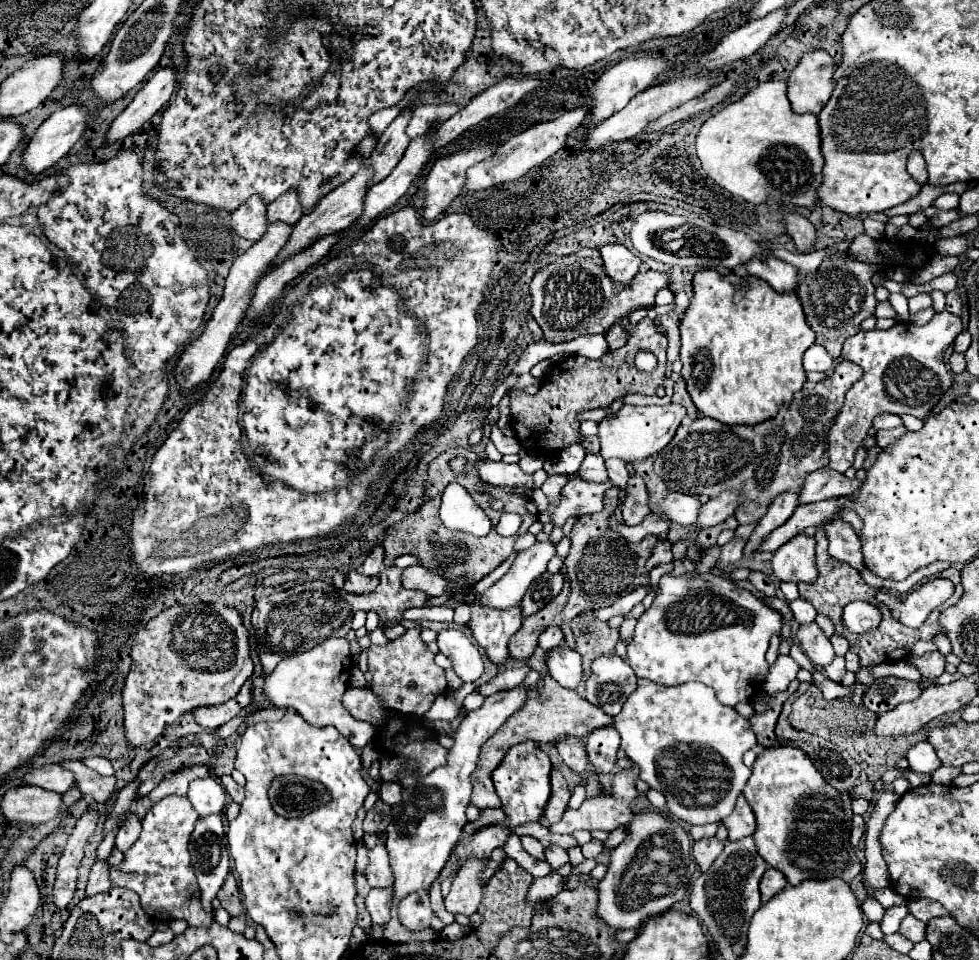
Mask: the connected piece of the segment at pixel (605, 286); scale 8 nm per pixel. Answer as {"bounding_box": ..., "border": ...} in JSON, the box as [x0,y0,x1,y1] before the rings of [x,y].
{"bounding_box":[530,248,668,344],"border":[[[580,248],[578,252],[562,256],[534,274],[530,282],[532,294],[530,312],[536,318],[538,326],[542,328],[544,340],[550,344],[568,342],[588,334],[606,336],[608,330],[622,318],[626,318],[632,310],[652,306],[656,292],[666,286],[668,276],[652,270],[648,270],[646,274],[638,272],[638,276],[634,276],[630,284],[614,284],[602,268],[600,250]]]}

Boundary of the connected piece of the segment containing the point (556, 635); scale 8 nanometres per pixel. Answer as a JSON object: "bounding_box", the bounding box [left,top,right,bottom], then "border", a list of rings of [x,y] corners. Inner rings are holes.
{"bounding_box":[538,626,564,650],"border":[[[550,626],[550,628],[546,628],[546,630],[540,634],[538,644],[540,644],[544,650],[552,650],[552,648],[556,648],[562,640],[564,640],[562,630],[560,630],[558,626]]]}

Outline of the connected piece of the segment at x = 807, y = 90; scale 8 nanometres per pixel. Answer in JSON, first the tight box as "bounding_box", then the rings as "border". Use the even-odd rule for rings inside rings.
{"bounding_box":[786,50,836,114],"border":[[[824,50],[806,52],[786,78],[786,92],[796,114],[818,114],[834,90],[836,64]]]}

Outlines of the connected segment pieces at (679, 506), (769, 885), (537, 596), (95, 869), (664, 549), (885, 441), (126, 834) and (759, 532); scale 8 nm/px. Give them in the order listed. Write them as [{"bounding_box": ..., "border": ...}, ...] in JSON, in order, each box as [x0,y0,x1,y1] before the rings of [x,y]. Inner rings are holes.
[{"bounding_box":[660,492,700,526],"border":[[[670,492],[660,502],[660,510],[662,510],[662,516],[666,520],[676,522],[680,526],[688,526],[688,524],[696,522],[698,510],[700,510],[700,502],[694,496],[680,494],[680,492]]]},{"bounding_box":[760,868,788,904],"border":[[[766,868],[762,882],[760,882],[760,894],[762,894],[762,904],[766,904],[772,896],[776,896],[782,888],[786,888],[788,882],[782,876],[782,872],[778,872],[776,868]]]},{"bounding_box":[522,572,564,616],"border":[[[544,572],[538,580],[534,580],[522,598],[524,616],[530,616],[540,608],[544,608],[554,596],[558,596],[558,592],[562,590],[562,584],[564,584],[564,576],[560,572],[558,574]]]},{"bounding_box":[86,862,112,896],"border":[[[96,862],[92,866],[92,872],[90,872],[90,878],[86,884],[86,896],[108,892],[112,888],[112,884],[108,882],[110,876],[106,872],[108,872],[108,862]]]},{"bounding_box":[646,538,674,570],"border":[[[660,538],[660,540],[654,544],[654,548],[652,548],[652,556],[648,558],[648,566],[646,566],[646,568],[652,570],[654,566],[668,564],[668,562],[672,562],[672,560],[674,560],[674,556],[672,556],[672,542]]]},{"bounding_box":[876,426,906,448],"border":[[[898,426],[898,428],[892,428],[892,430],[878,430],[876,432],[876,444],[880,448],[886,448],[888,444],[892,444],[894,440],[898,440],[904,434],[906,434],[906,428],[904,426]]]},{"bounding_box":[116,808,140,852],"border":[[[132,808],[130,814],[128,814],[128,818],[126,818],[126,822],[124,822],[124,826],[118,830],[116,846],[118,846],[122,852],[126,852],[126,850],[138,840],[138,836],[140,836],[140,818],[138,818],[136,810]]]},{"bounding_box":[744,492,798,556],"border":[[[784,492],[778,498],[774,498],[774,502],[770,504],[768,512],[762,516],[762,520],[756,526],[756,530],[748,538],[746,548],[744,548],[744,554],[746,556],[754,554],[756,548],[758,548],[758,544],[762,542],[762,538],[766,534],[770,534],[774,528],[782,526],[792,516],[792,512],[796,510],[796,506],[798,506],[798,494],[796,492]]]}]

